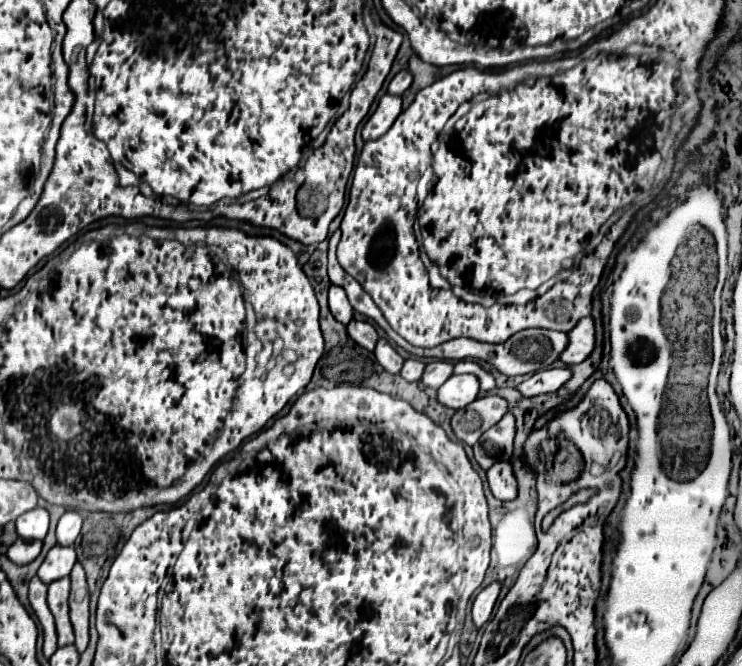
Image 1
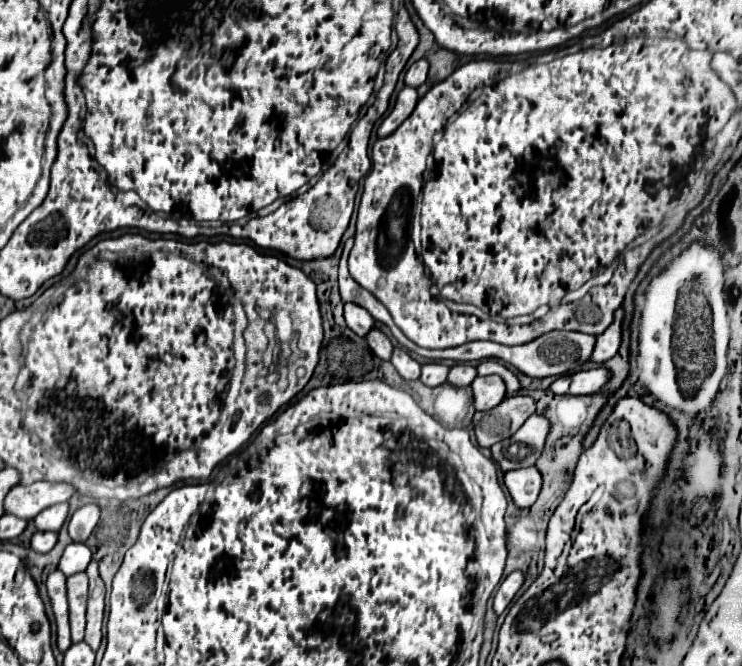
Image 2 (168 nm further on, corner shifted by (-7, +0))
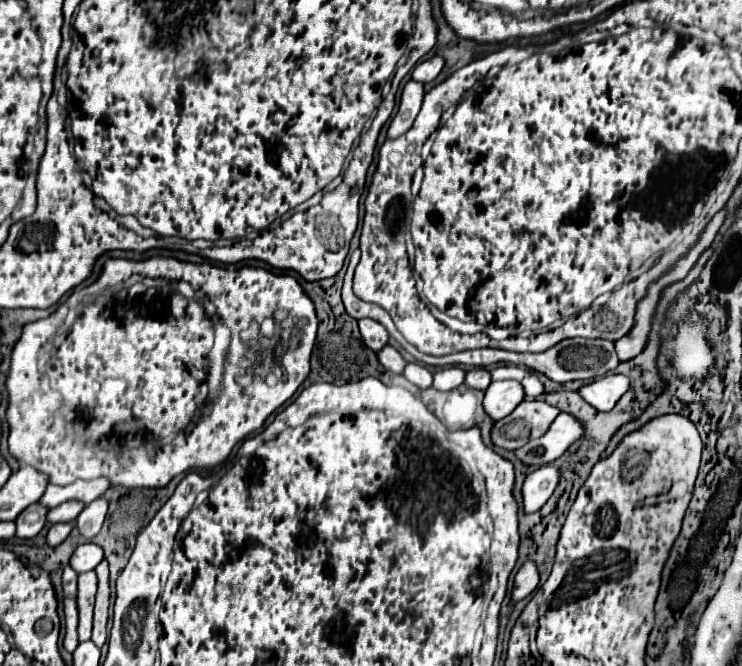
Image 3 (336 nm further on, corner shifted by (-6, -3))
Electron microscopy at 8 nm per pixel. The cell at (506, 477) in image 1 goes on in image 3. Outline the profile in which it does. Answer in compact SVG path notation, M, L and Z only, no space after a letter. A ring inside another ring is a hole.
M546 464L526 476L522 494L524 494L524 510L526 512L538 512L548 498L554 494L556 486L560 482L560 470L552 464Z

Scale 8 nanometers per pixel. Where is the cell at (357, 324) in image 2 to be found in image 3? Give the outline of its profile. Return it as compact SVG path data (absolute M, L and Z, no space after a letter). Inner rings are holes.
M366 318L366 320L360 320L358 322L360 326L360 332L362 332L362 338L364 338L364 344L374 350L374 352L380 352L386 344L388 344L388 332L382 324Z

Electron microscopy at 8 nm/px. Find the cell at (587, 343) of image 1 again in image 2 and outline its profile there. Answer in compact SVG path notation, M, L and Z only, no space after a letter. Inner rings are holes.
M617 309L613 315L613 323L601 335L595 337L595 349L591 353L591 361L605 363L617 353L621 345L621 319L623 319L623 309Z

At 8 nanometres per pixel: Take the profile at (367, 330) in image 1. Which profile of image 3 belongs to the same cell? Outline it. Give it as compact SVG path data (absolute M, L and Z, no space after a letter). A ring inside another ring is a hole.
M386 346L382 352L378 352L378 358L382 362L382 366L390 372L396 372L396 374L402 374L404 368L406 368L406 360L400 356L398 350L394 350L392 346Z

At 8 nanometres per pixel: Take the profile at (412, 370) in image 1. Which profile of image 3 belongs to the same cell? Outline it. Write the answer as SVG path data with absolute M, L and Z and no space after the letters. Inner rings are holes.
M458 366L444 368L444 370L438 370L434 374L434 388L442 390L442 392L454 390L454 388L464 384L464 378L466 378L466 372L462 368L458 368Z

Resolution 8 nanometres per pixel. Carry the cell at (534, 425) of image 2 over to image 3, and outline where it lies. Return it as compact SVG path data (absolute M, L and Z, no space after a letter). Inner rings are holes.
M562 412L554 424L550 426L550 432L538 440L530 440L524 448L516 450L516 456L528 464L528 466L542 466L558 460L574 442L578 442L584 436L584 424L570 416L568 412Z

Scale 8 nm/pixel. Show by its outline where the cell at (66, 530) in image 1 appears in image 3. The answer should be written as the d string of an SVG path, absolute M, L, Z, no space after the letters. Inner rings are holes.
M96 498L94 502L86 504L84 512L76 518L76 528L80 530L80 534L86 538L96 536L104 524L106 512L108 512L108 500L106 498Z

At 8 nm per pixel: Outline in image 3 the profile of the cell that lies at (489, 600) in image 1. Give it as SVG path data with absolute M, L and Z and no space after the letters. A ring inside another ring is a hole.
M532 560L524 562L524 564L520 566L516 578L514 578L512 600L518 602L518 600L526 598L528 594L532 594L532 592L536 590L536 586L538 586L538 580L540 580L540 576L538 576L538 568L536 568L536 564L534 564Z

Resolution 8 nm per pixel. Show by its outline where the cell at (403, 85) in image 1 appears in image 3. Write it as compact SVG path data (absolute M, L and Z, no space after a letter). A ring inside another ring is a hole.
M434 56L434 58L428 58L420 64L416 64L416 68L412 72L412 78L418 80L418 82L432 82L440 74L442 68L444 68L444 58Z

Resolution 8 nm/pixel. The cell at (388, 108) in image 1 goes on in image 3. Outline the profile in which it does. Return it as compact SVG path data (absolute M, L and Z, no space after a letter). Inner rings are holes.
M410 80L402 90L398 114L394 116L394 120L388 128L388 138L398 138L406 130L412 128L412 124L420 112L420 106L422 106L422 98L424 98L424 84Z

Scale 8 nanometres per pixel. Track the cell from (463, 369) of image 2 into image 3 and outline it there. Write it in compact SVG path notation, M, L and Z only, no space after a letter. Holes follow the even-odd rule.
M476 368L476 370L470 370L466 374L466 386L470 388L476 388L476 390L486 390L490 386L492 378L490 378L490 372L486 368Z

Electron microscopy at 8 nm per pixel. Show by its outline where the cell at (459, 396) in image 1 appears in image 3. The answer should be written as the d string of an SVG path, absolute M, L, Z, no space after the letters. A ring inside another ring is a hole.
M516 380L492 382L484 396L484 410L494 420L502 420L514 412L514 408L524 400L524 388Z

